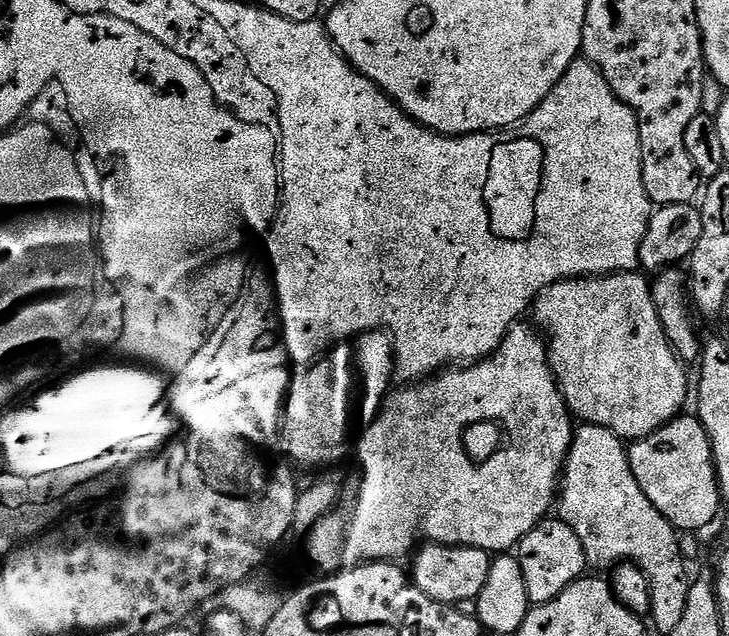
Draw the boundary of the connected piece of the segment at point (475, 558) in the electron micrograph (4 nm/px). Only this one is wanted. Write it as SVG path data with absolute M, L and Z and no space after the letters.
M425 543L415 553L412 568L410 567L410 579L417 588L422 590L432 600L440 604L464 606L464 603L475 601L482 594L482 588L486 586L490 578L490 568L493 557L481 548L474 546L462 546L461 544L433 544Z

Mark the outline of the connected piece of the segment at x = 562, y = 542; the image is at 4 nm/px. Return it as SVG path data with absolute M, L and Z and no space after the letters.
M559 518L544 519L538 527L530 530L530 534L526 534L526 538L522 538L518 545L518 559L522 578L526 578L526 594L533 605L558 598L558 594L585 575L589 567L582 542L578 542L578 534L574 534L574 530Z

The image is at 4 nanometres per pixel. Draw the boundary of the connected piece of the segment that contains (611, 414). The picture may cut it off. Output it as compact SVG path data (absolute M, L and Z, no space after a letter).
M637 270L614 272L611 276L557 280L536 297L534 305L534 324L546 333L548 360L569 412L577 421L609 428L625 442L654 434L662 425L681 415L685 411L684 403L690 400L685 365L662 330L649 277L642 273Z

